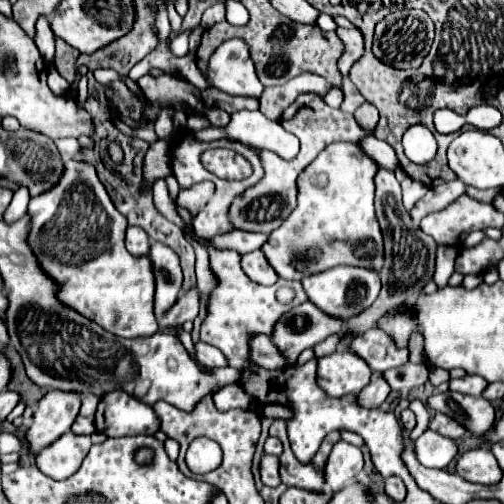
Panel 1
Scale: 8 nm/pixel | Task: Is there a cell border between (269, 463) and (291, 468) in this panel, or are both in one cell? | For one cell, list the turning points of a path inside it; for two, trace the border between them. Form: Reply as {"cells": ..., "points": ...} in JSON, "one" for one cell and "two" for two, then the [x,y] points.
{"cells":"two","points":[[278,456],[280,461],[279,473],[281,484]]}

